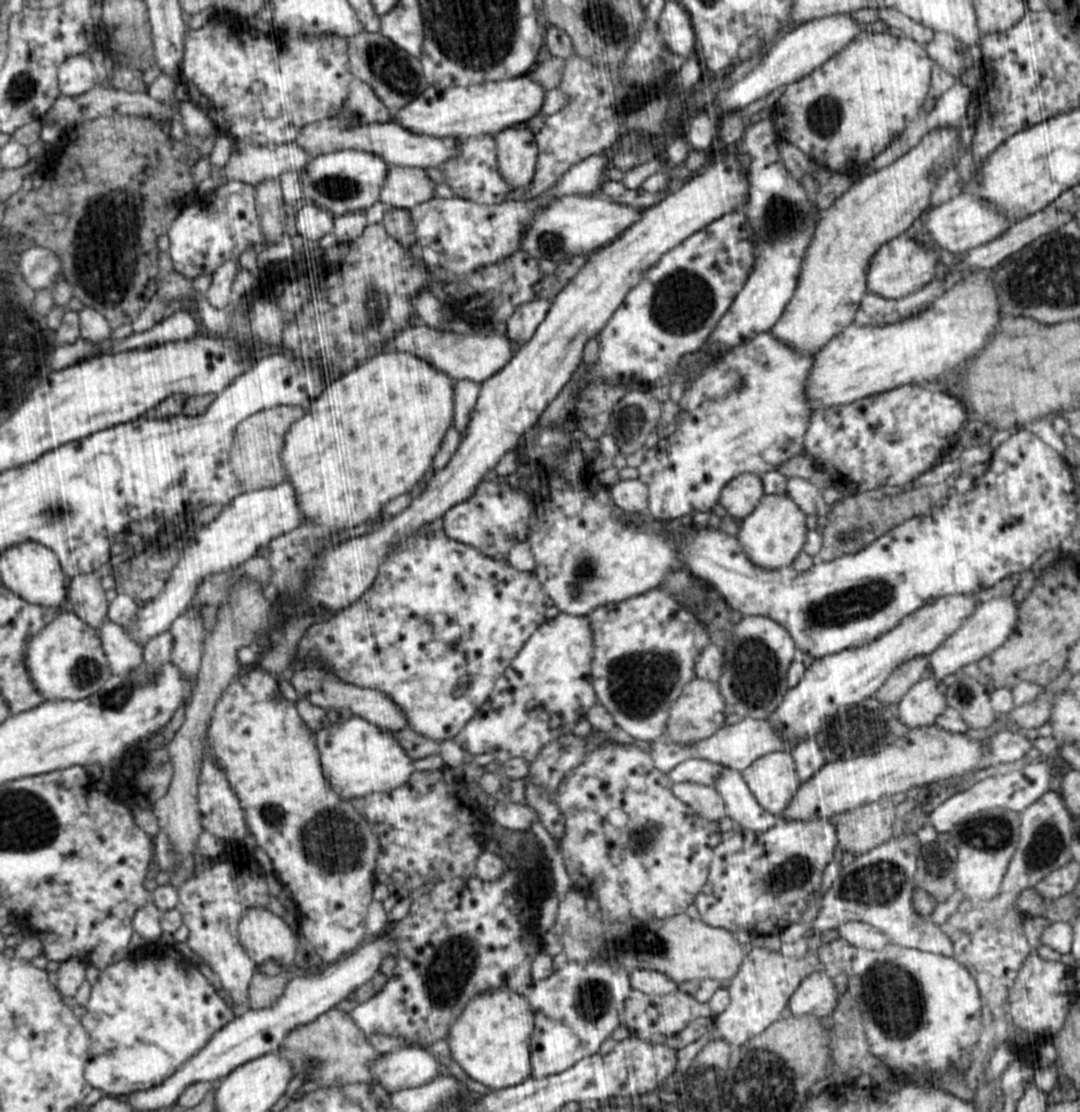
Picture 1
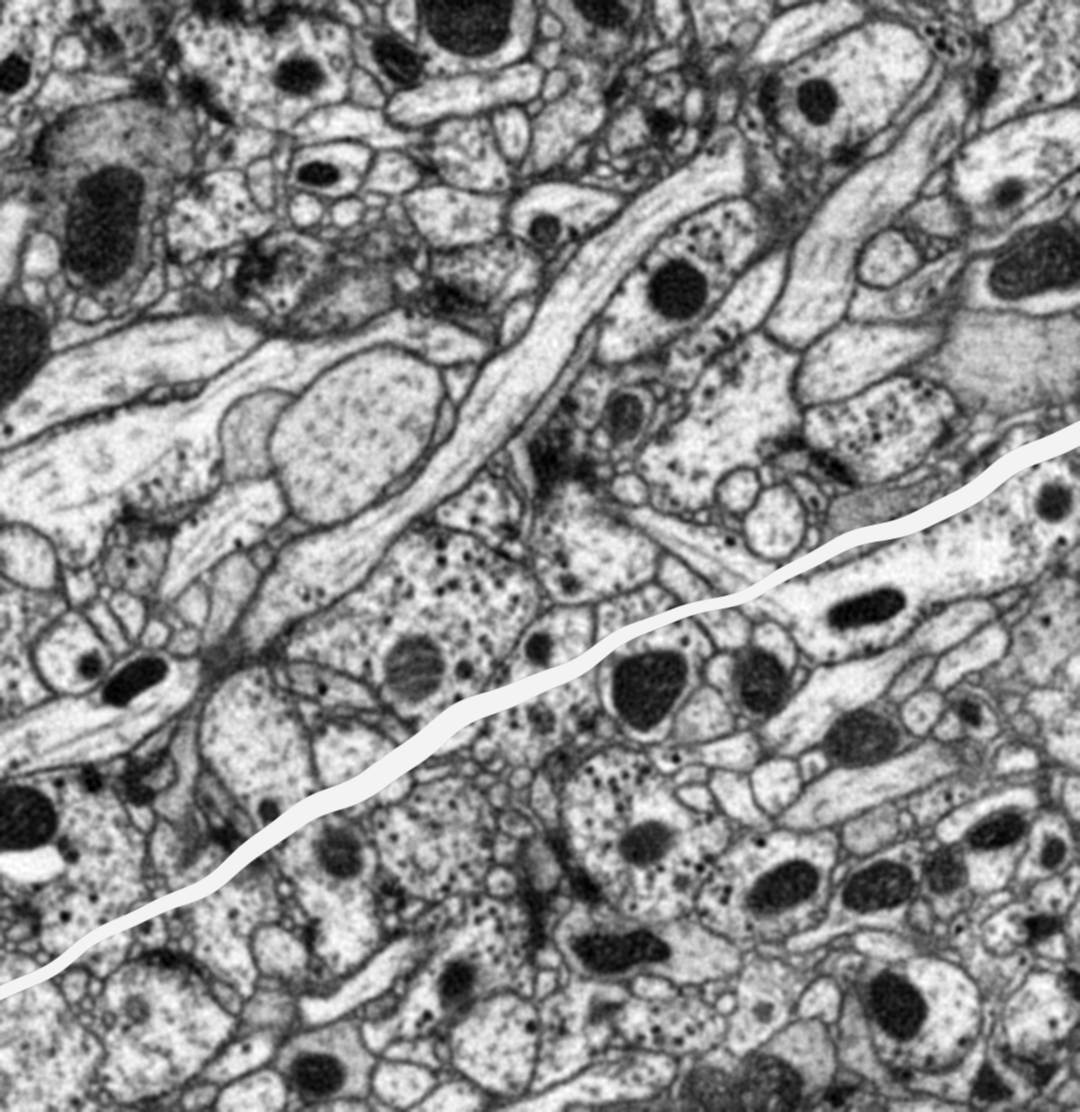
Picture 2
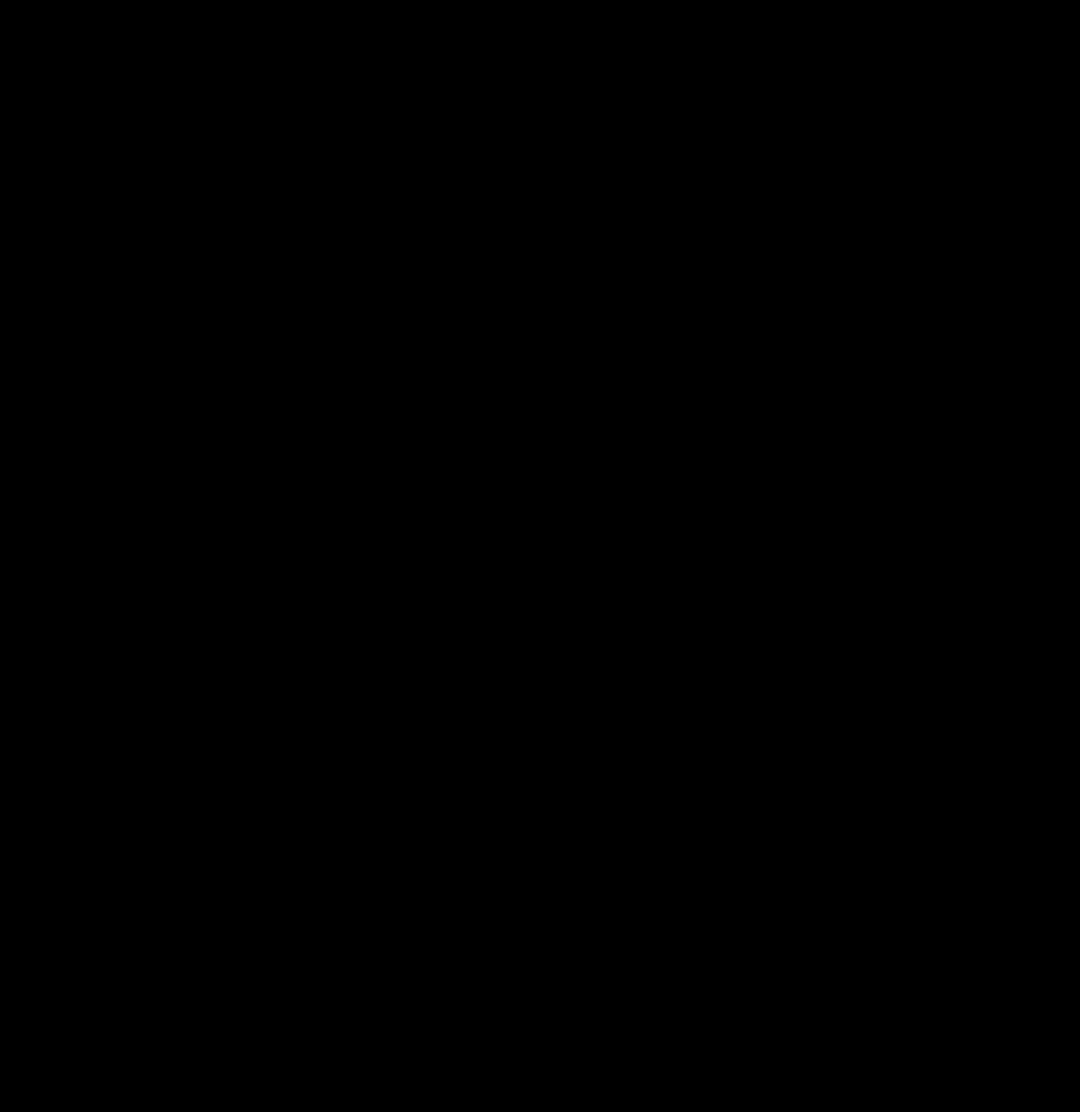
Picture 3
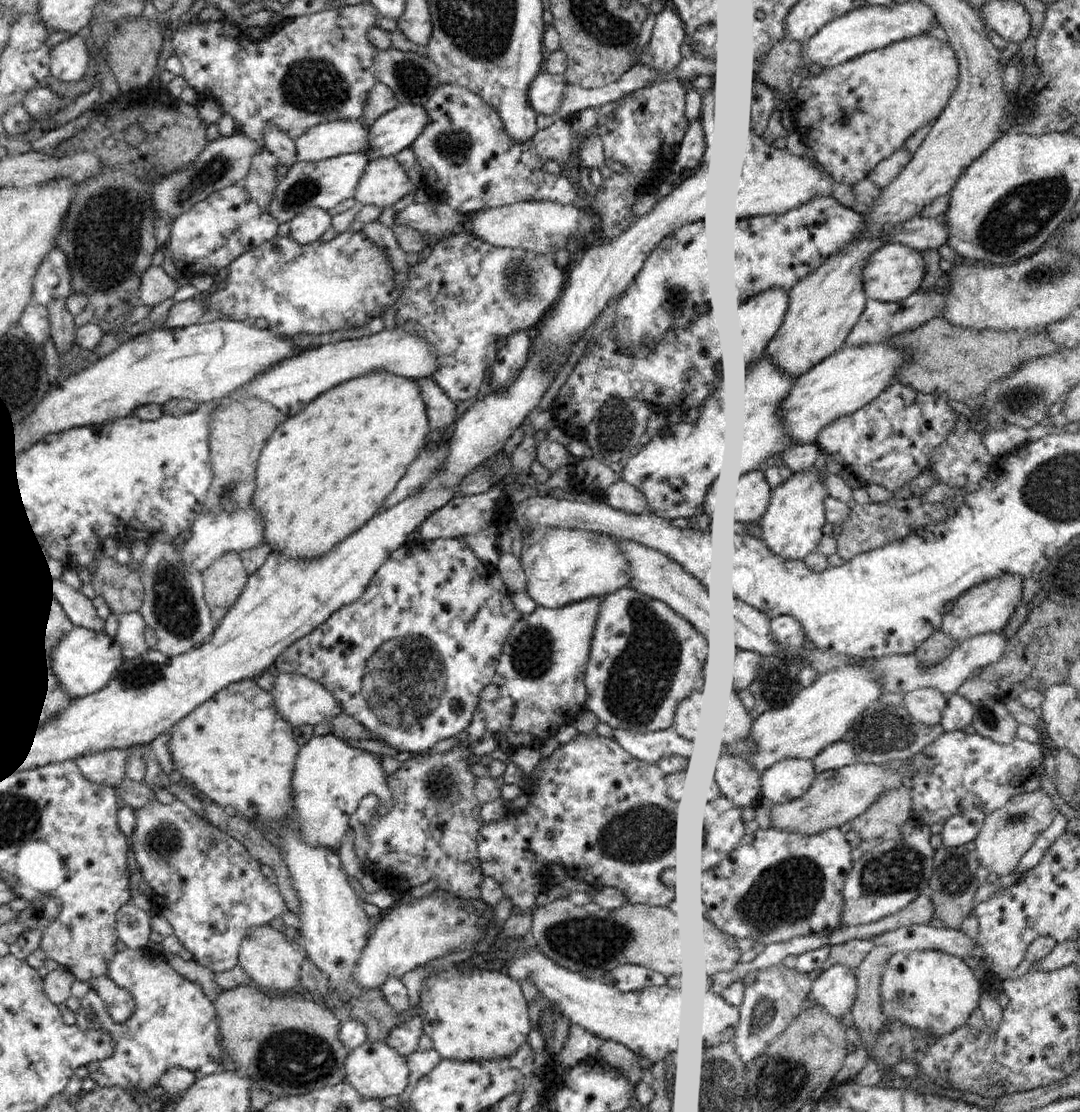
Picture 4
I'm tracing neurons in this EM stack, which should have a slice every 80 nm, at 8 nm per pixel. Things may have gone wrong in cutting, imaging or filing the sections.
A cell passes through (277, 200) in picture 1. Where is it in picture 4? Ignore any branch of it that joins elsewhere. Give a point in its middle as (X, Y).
(260, 185)

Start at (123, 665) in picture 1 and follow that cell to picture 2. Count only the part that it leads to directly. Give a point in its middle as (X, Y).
(111, 629)

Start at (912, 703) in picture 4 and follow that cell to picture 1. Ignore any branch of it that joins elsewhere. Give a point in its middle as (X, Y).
(926, 701)

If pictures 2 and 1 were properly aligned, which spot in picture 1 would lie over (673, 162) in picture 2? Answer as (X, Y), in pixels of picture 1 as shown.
(682, 179)

